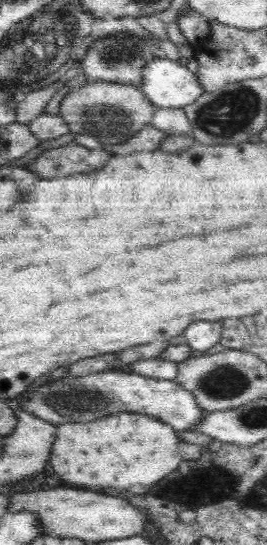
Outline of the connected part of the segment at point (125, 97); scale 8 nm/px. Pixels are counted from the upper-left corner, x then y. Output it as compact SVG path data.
M95 80L71 88L60 103L58 114L70 133L93 135L102 144L120 144L152 123L157 109L135 84Z

